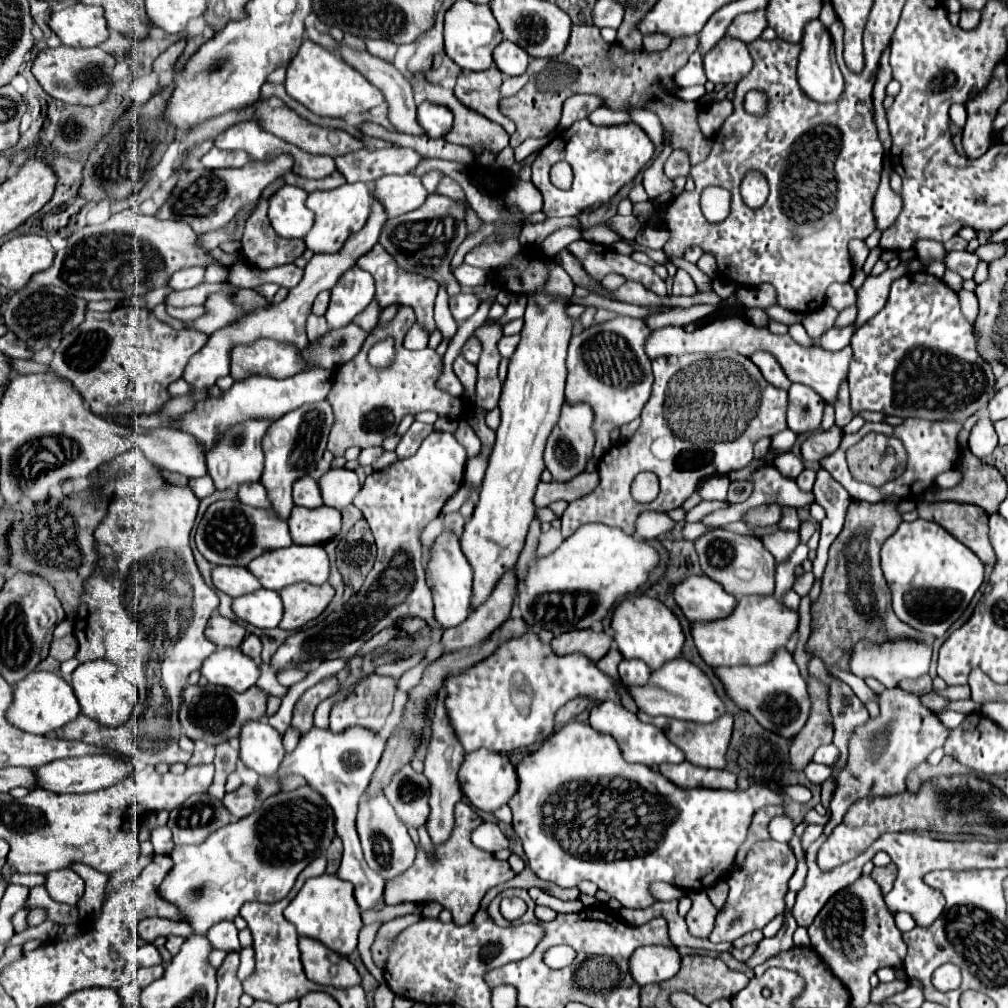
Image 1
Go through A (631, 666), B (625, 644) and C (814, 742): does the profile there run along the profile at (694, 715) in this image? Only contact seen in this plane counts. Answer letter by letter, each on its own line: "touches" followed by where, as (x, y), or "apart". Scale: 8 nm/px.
A: touches (640, 685)
B: touches (666, 662)
C: apart

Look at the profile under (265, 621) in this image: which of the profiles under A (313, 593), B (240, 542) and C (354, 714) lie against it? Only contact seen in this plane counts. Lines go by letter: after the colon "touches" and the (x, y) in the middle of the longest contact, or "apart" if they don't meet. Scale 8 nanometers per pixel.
A: touches (282, 607)
B: apart
C: apart

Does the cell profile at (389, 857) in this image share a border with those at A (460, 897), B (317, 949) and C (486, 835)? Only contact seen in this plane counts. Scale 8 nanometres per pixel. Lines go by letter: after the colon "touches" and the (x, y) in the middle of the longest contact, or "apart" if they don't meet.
A: touches (408, 868)
B: apart
C: apart

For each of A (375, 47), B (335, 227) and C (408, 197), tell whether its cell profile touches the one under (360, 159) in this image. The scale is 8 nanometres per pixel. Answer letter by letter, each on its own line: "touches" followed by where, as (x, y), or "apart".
A: apart
B: touches (359, 181)
C: touches (390, 174)

